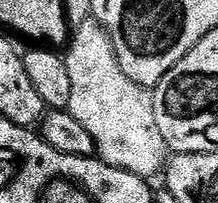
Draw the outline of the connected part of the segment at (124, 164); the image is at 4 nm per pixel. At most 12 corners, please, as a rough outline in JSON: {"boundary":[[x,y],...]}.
{"boundary":[[90,19],[64,54],[67,112],[96,156],[146,179],[167,165],[152,92]]}

